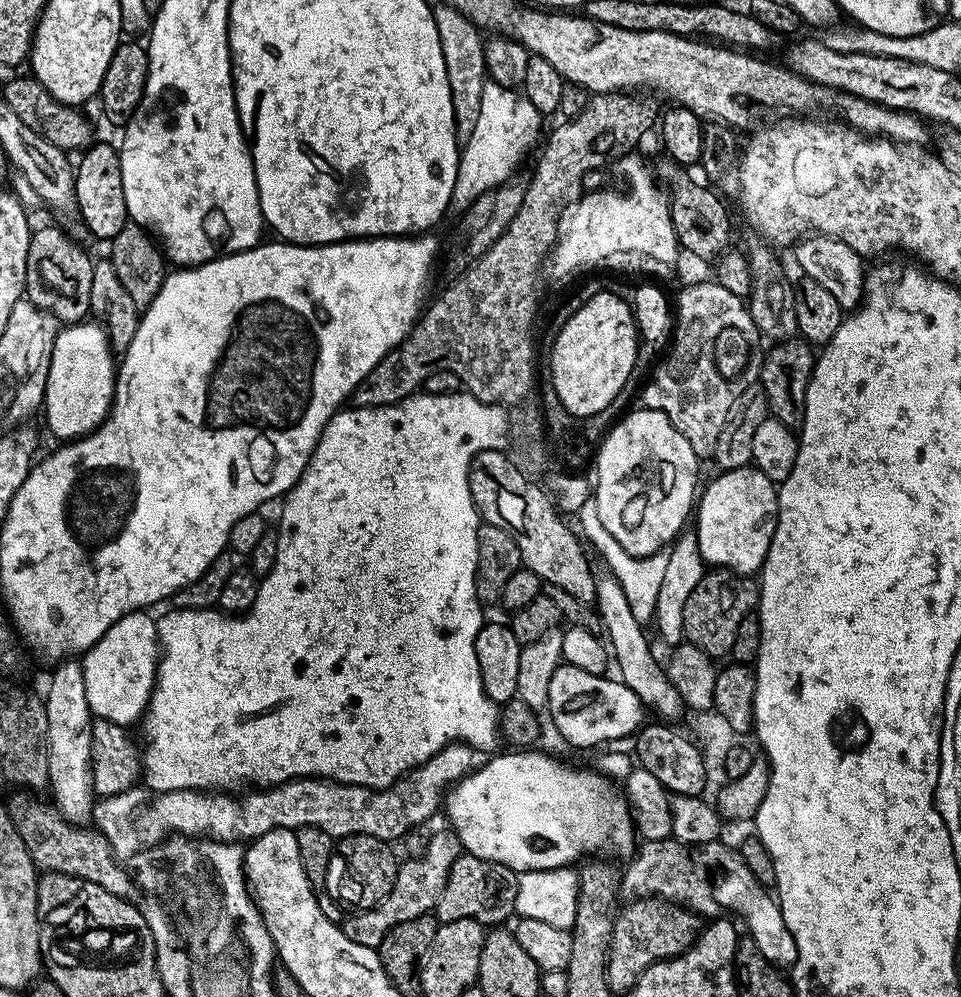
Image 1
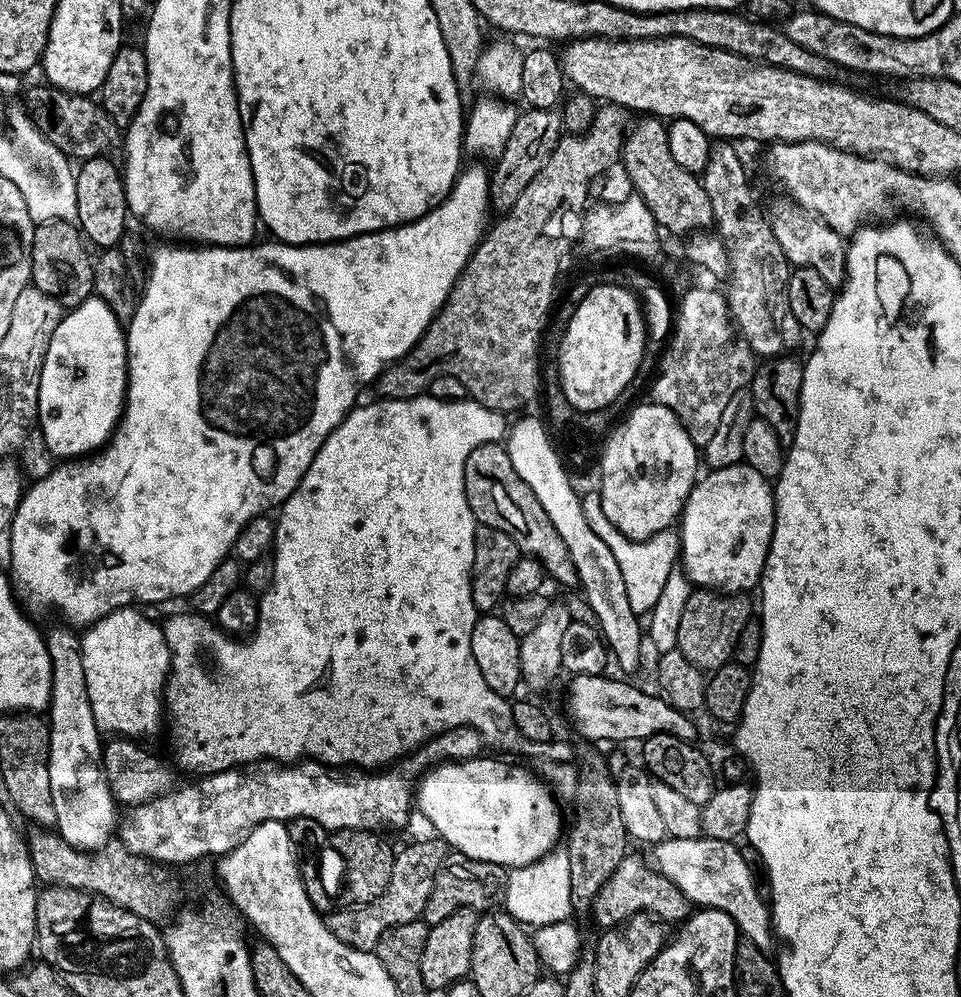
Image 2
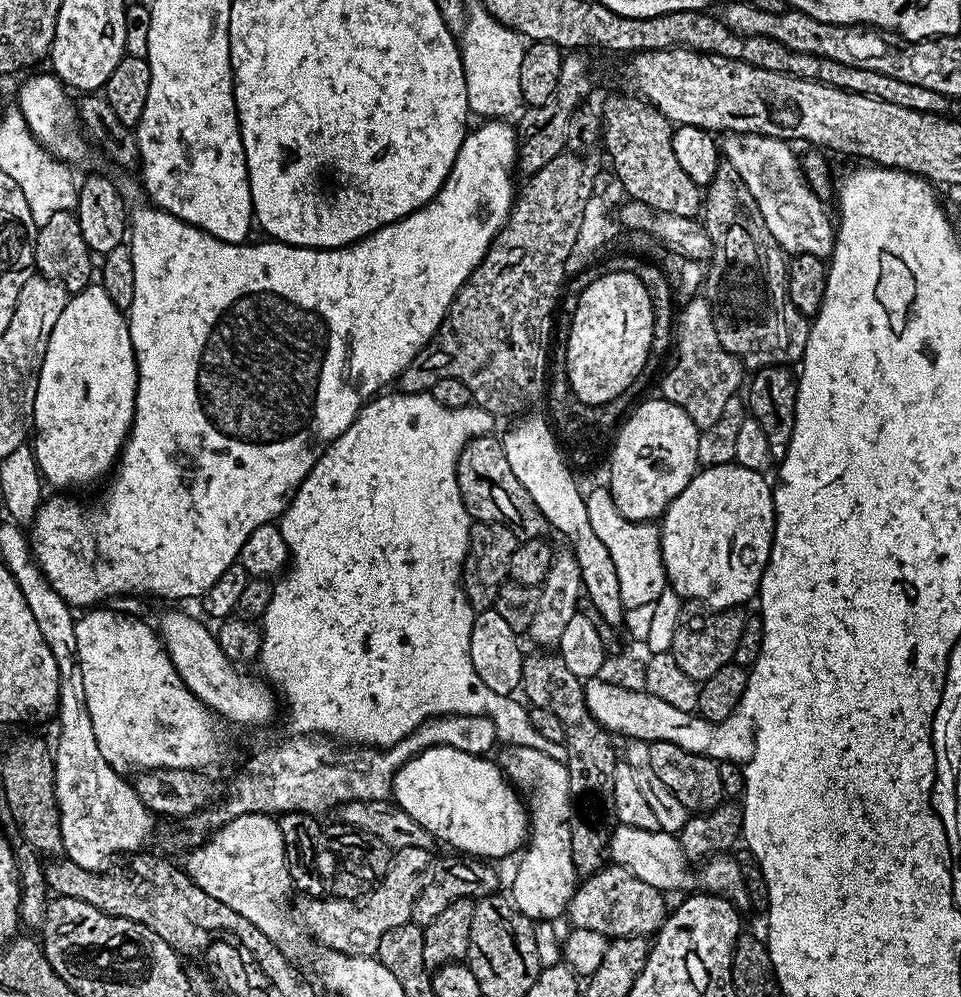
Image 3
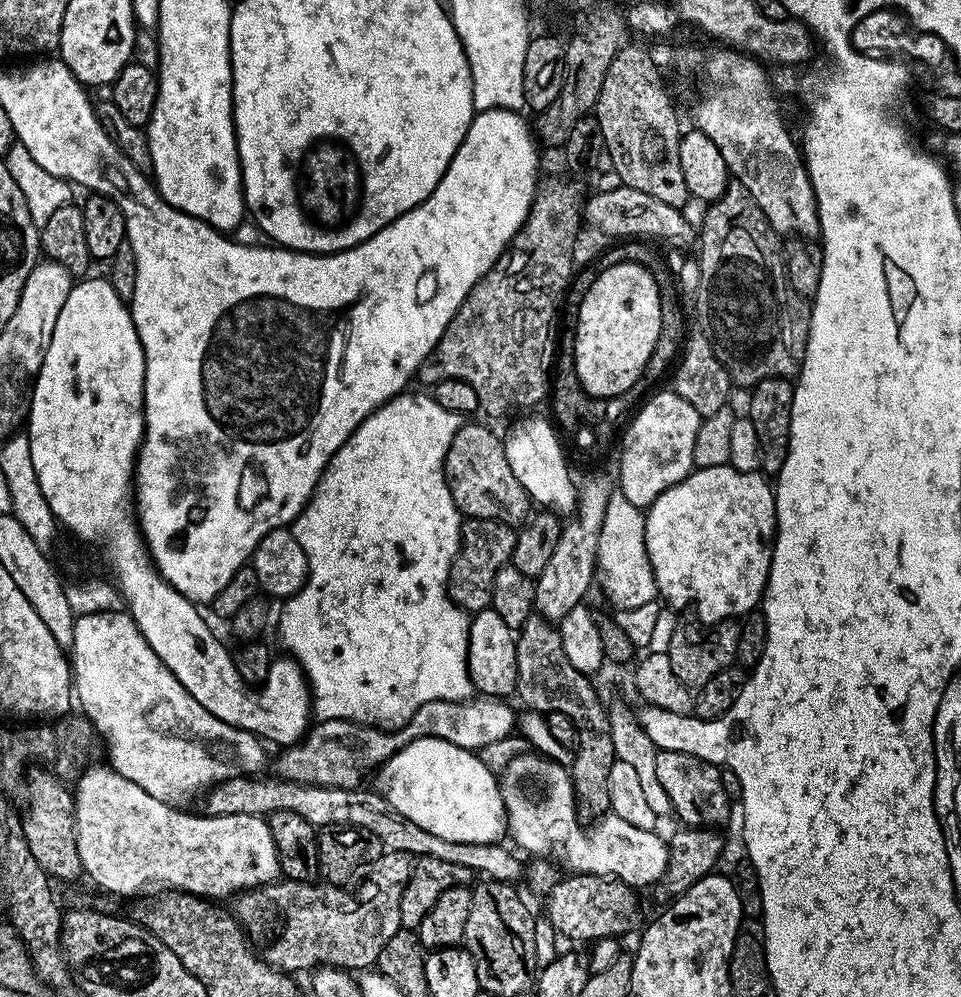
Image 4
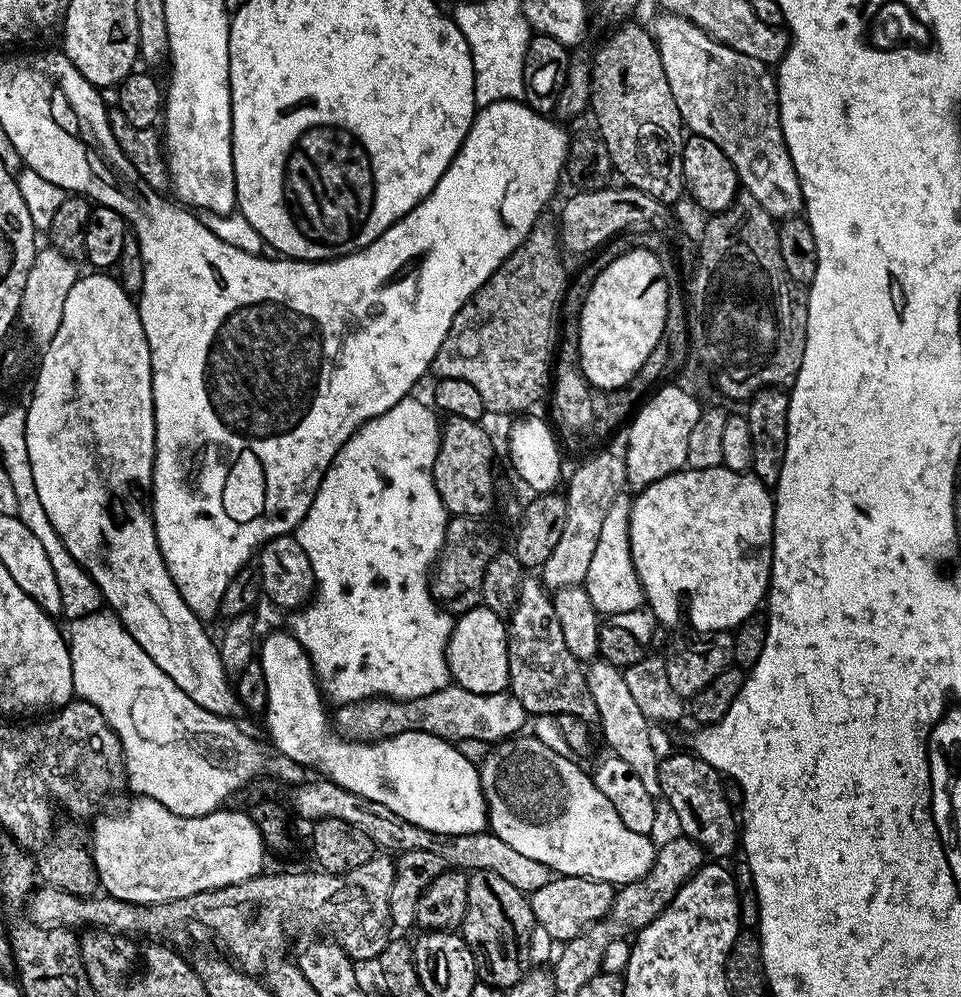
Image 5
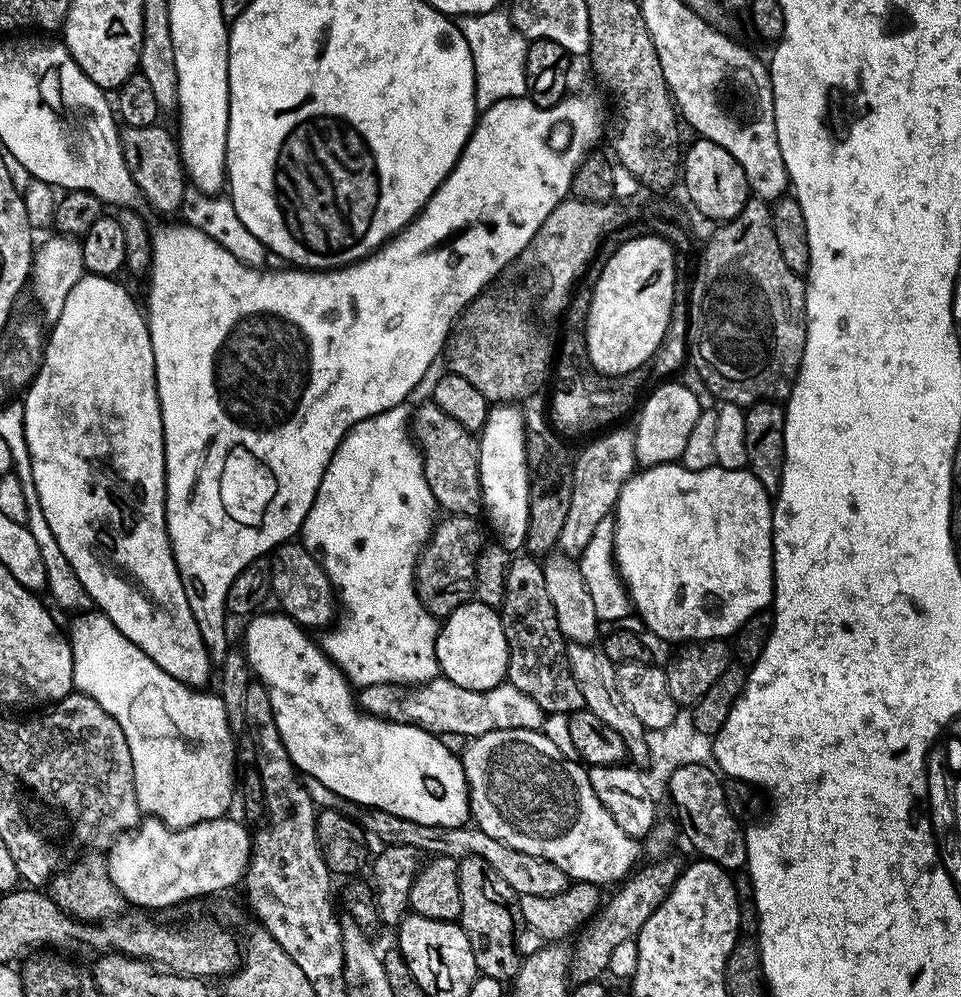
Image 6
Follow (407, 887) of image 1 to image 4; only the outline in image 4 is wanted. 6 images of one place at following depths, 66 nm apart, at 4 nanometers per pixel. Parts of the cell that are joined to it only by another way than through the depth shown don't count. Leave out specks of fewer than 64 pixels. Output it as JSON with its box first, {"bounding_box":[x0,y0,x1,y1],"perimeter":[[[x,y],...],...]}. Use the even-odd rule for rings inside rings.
{"bounding_box":[242,851,413,974],"perimeter":[[[385,851],[383,856],[376,859],[376,863],[371,868],[367,869],[366,877],[368,881],[361,886],[356,892],[356,900],[350,893],[339,884],[330,884],[327,882],[309,882],[306,880],[289,880],[287,878],[277,879],[270,884],[262,884],[259,888],[247,889],[246,896],[252,900],[260,900],[260,908],[255,908],[254,905],[248,904],[244,908],[244,916],[242,915],[242,924],[249,933],[264,931],[272,941],[265,946],[262,951],[263,959],[271,968],[279,968],[281,972],[296,974],[299,968],[312,968],[315,964],[337,964],[340,968],[364,968],[360,970],[368,970],[373,967],[375,960],[379,961],[382,957],[382,946],[386,946],[386,942],[390,942],[390,938],[394,938],[394,934],[401,931],[402,925],[400,922],[400,903],[402,902],[402,890],[406,886],[406,882],[412,873],[413,857],[406,852],[390,852]]]}

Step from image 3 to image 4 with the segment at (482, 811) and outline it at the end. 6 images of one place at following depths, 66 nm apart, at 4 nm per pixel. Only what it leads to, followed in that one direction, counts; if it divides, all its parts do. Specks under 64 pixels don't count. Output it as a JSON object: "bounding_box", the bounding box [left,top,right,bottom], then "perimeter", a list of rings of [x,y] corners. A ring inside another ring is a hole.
{"bounding_box":[374,736,506,844],"perimeter":[[[424,736],[410,742],[380,765],[375,773],[374,788],[386,802],[390,802],[390,806],[394,806],[394,810],[398,810],[398,814],[406,814],[410,822],[422,826],[422,830],[430,830],[430,834],[438,834],[438,838],[446,838],[446,842],[494,844],[506,836],[504,799],[500,794],[497,773],[491,772],[476,756],[479,755],[473,749],[459,748],[445,740]]]}

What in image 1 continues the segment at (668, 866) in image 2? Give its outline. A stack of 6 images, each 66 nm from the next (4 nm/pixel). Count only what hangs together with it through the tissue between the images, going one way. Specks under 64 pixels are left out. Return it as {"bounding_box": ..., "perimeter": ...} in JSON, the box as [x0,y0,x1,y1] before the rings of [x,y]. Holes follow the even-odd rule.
{"bounding_box":[702,843,796,970],"perimeter":[[[723,843],[703,845],[702,852],[708,856],[713,856],[720,863],[720,868],[724,873],[716,880],[716,885],[711,885],[710,893],[717,905],[721,909],[729,908],[732,912],[737,912],[744,919],[747,935],[752,937],[753,942],[762,950],[763,956],[781,970],[791,969],[792,963],[796,960],[796,943],[794,934],[786,926],[782,918],[779,903],[774,899],[773,893],[765,885],[760,884],[754,874],[744,866],[744,861],[740,858],[739,851],[723,848]]]}

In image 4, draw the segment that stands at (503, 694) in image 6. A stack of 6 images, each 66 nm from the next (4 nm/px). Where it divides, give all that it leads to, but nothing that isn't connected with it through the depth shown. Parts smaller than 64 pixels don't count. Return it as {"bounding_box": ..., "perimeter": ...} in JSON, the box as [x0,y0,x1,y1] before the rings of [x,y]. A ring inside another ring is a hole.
{"bounding_box":[275,695,517,788],"perimeter":[[[473,695],[471,700],[439,700],[438,702],[426,702],[409,718],[400,728],[385,730],[366,724],[354,724],[351,720],[326,720],[317,723],[299,742],[289,744],[284,752],[276,760],[275,775],[282,780],[289,780],[295,784],[317,784],[323,788],[359,788],[362,781],[360,775],[367,768],[379,769],[398,750],[406,747],[410,742],[420,740],[424,736],[438,738],[450,742],[459,748],[473,750],[491,749],[493,744],[500,740],[507,740],[513,735],[514,725],[517,723],[517,713],[512,713],[512,708],[500,698],[491,696]]]}

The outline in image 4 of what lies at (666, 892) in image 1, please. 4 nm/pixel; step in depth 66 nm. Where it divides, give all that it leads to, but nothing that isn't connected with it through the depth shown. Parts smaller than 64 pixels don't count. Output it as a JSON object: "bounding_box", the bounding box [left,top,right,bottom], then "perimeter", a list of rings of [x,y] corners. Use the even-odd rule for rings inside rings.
{"bounding_box":[546,874,641,942],"perimeter":[[[568,874],[565,880],[564,877],[557,879],[555,886],[546,893],[548,920],[554,931],[572,940],[595,942],[608,936],[624,938],[627,932],[635,933],[641,927],[640,904],[636,896],[637,889],[612,876]]]}

